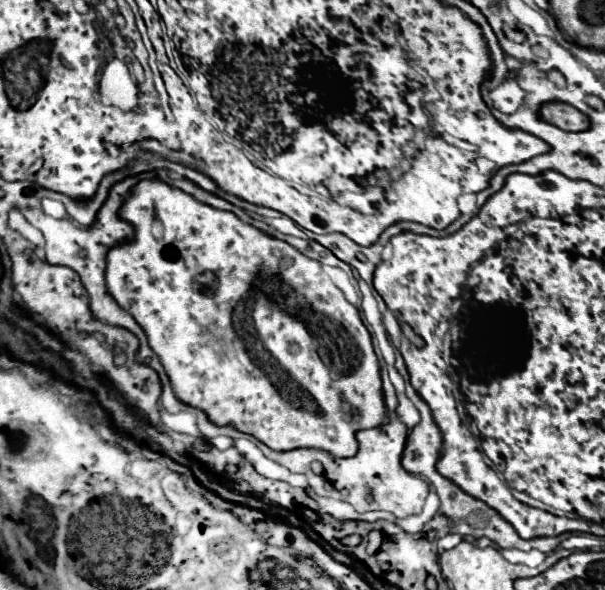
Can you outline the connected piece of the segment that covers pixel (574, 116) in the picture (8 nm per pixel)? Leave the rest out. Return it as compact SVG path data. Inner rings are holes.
M561 102L543 104L541 118L561 130L569 130L569 132L589 130L589 118L585 118L585 114L581 114L577 108L569 104L561 104Z

